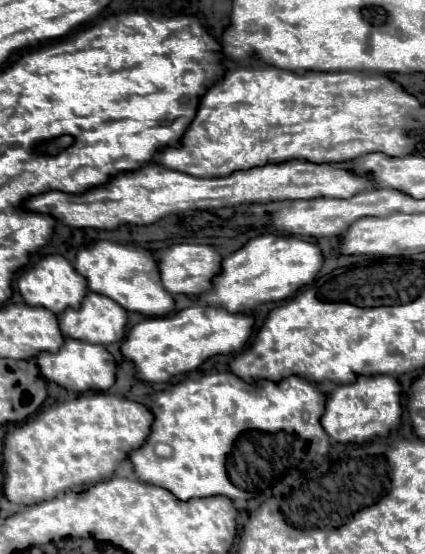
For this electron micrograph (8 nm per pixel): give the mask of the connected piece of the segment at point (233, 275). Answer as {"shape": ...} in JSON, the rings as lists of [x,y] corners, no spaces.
{"shape":[[[265,233],[255,239],[249,239],[239,251],[223,259],[221,273],[213,279],[209,293],[199,295],[199,303],[225,307],[231,313],[249,311],[257,303],[283,301],[291,297],[299,287],[311,283],[323,265],[321,249],[305,239],[293,235],[273,235]]]}

